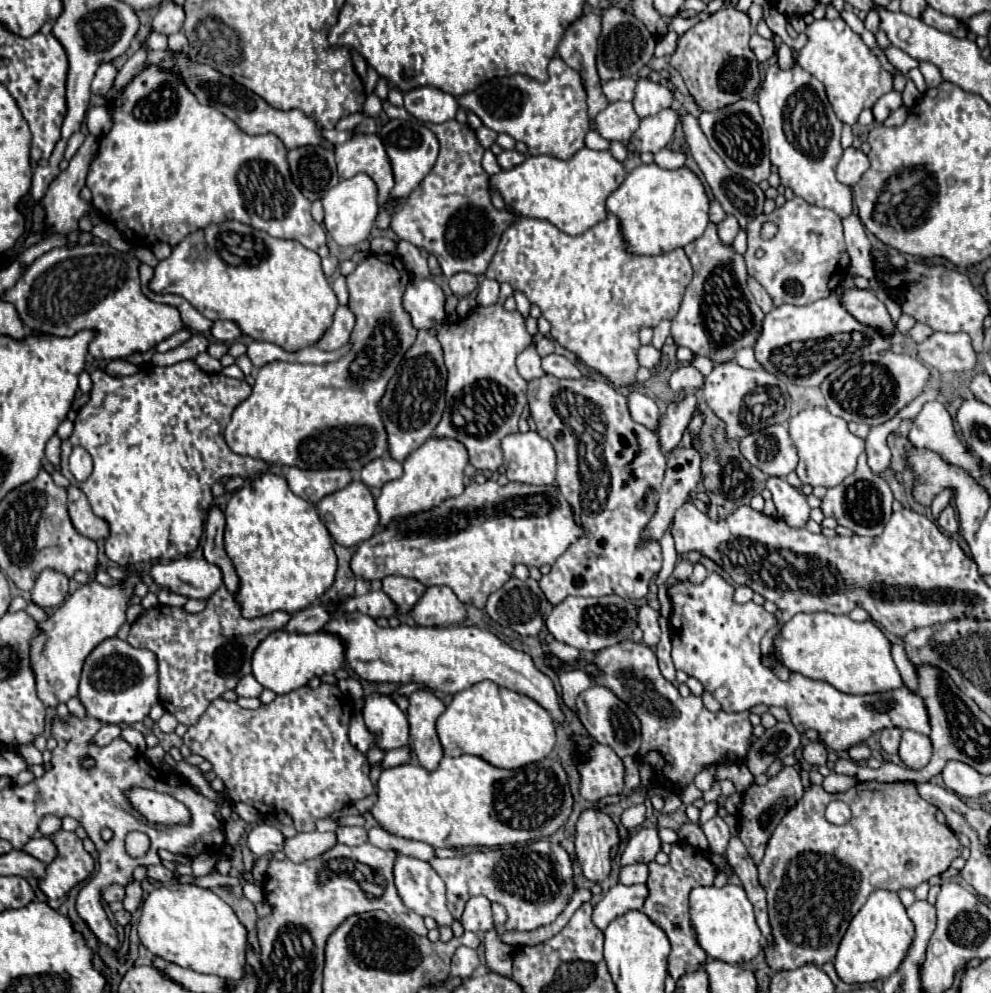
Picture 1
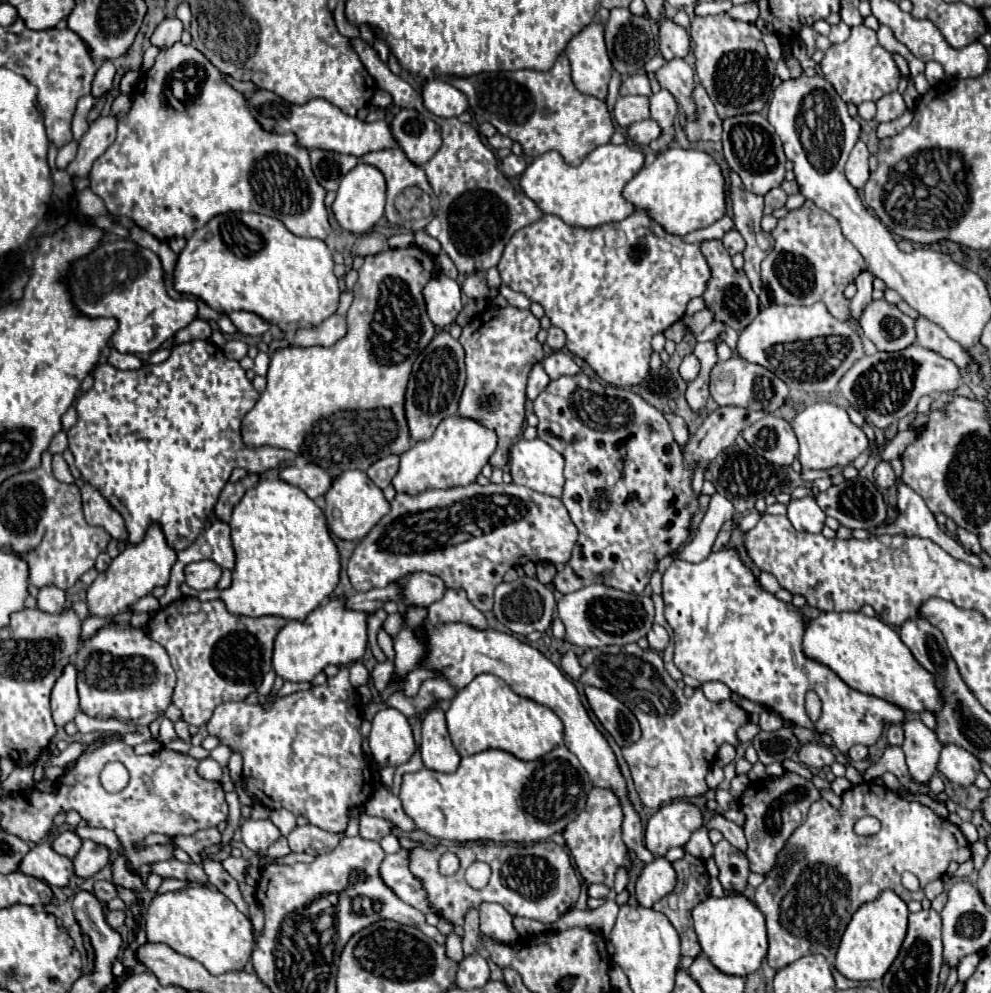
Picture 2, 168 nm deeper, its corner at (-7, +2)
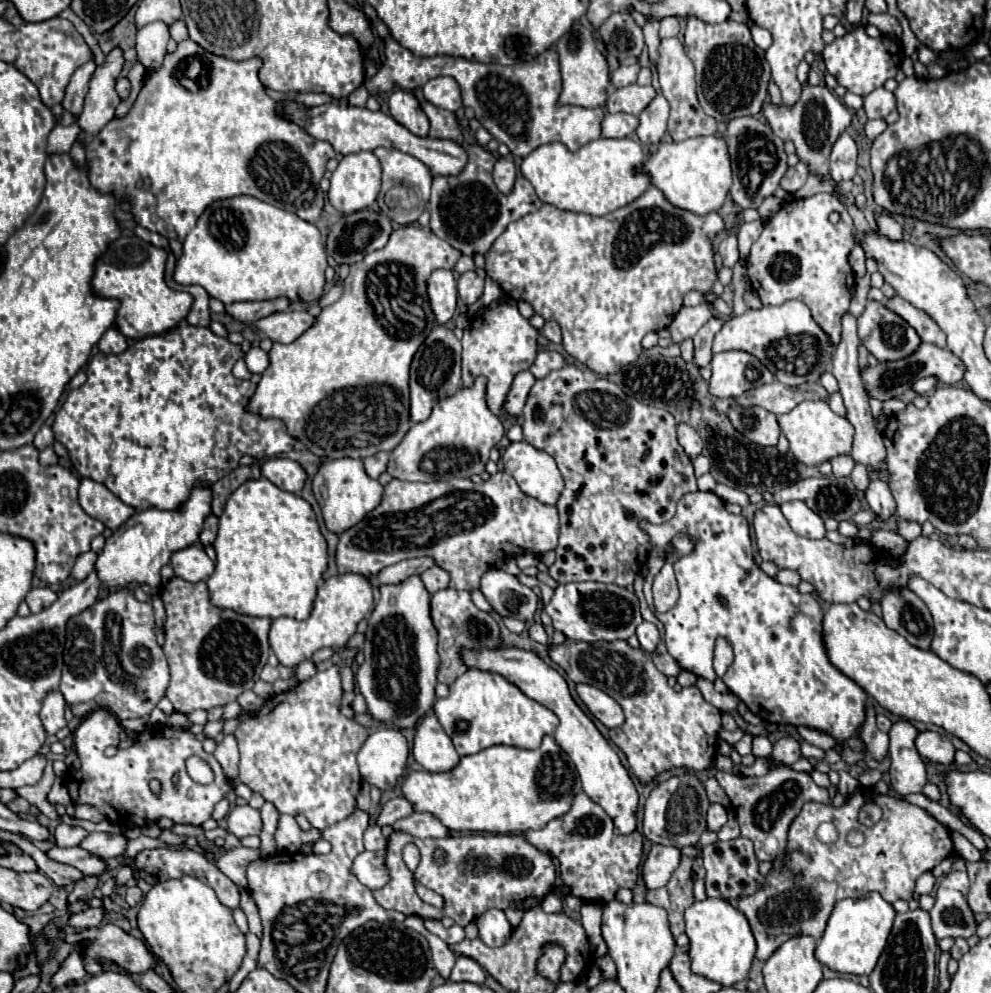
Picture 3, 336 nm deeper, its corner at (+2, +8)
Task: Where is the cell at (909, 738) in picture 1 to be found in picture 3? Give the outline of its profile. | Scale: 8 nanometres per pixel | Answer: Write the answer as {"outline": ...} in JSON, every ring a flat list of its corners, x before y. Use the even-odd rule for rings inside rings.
{"outline":[[898,721,892,725,888,733,890,737,888,755,892,759,890,783,900,797,920,793,922,787,926,785,926,769,914,745,916,731,918,729,912,727,908,721]]}

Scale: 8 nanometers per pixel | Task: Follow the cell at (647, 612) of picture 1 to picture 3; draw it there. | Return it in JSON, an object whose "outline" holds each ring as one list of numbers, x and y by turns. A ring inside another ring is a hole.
{"outline":[[644,621,638,629,636,629,636,637,640,641,640,647,646,651,646,653,654,653,656,651,656,645,660,641,660,635,658,635,658,629,656,625]]}

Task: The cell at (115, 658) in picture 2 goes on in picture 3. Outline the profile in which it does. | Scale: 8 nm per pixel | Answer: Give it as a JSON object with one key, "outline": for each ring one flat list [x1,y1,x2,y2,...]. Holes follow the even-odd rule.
{"outline":[[130,587,110,589,108,597,68,619,60,693,70,705,74,717,84,719,92,707,98,707,86,705,84,701,92,701,100,693,110,693,122,701,122,705,108,705,118,719,150,715,164,697,170,679,166,657,156,643,154,627,152,605,138,601]]}

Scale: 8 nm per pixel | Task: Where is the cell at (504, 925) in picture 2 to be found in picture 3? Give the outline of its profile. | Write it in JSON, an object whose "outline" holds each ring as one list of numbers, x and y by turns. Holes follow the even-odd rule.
{"outline":[[488,909,476,919,476,923,480,929,480,939,488,947,502,947,512,935,512,925,500,909]]}

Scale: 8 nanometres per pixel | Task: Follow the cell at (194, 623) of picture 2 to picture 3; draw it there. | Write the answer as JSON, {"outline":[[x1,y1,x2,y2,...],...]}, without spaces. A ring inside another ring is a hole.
{"outline":[[172,577,160,587,160,599,168,617,164,655,170,667,170,685,166,697,176,711,208,711,216,705,236,701,242,691,254,687,270,655,270,619,238,615,236,611,214,607,204,581,188,583,180,577]]}

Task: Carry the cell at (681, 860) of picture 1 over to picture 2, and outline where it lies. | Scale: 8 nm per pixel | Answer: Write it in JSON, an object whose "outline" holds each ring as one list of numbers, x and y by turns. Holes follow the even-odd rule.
{"outline":[[685,853,683,859,675,861,675,863,673,863,673,869,675,869,675,873,677,873,677,885,675,885,675,889,673,889,669,895,665,895,663,899,659,899,659,901,653,905,653,909,655,909,655,911,661,911,661,913,671,921,671,925,677,929,677,933,679,933,679,937,681,937,681,955,695,959,695,957,701,953,701,947,699,947,699,941,697,941,697,935,695,935,695,929,693,929,691,909,707,897,705,887,707,887,707,883,709,883,709,873,707,873,705,861,699,859,699,857,693,857,693,855,689,855,689,853]]}

